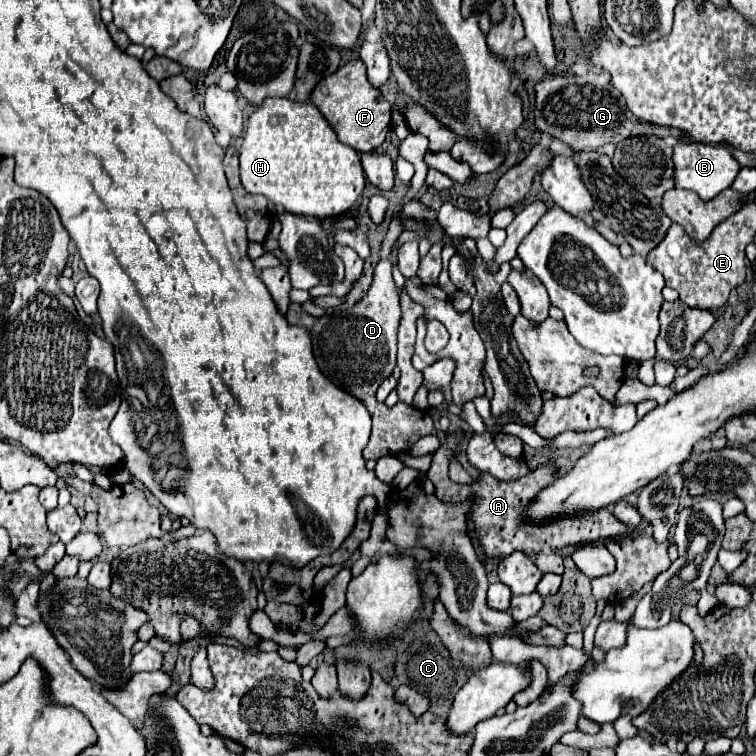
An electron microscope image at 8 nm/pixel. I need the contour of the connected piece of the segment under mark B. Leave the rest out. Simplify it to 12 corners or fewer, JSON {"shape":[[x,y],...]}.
{"shape":[[674,146],[676,188],[712,200],[740,164],[722,146]]}

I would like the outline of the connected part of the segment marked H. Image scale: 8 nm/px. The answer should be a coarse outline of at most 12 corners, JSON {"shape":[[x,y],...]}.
{"shape":[[310,100],[250,114],[240,180],[286,212],[352,208],[360,154]]}

